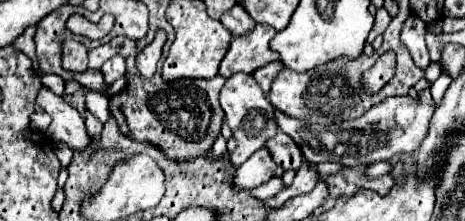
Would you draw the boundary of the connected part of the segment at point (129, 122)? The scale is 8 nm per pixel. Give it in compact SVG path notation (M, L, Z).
M128 68L128 86L120 94L110 98L110 110L118 118L120 132L134 140L154 142L160 150L168 150L174 160L194 158L206 154L222 126L224 110L218 104L218 94L224 78L192 78L180 82L162 82L162 74L156 72L150 80L140 80L134 68Z

